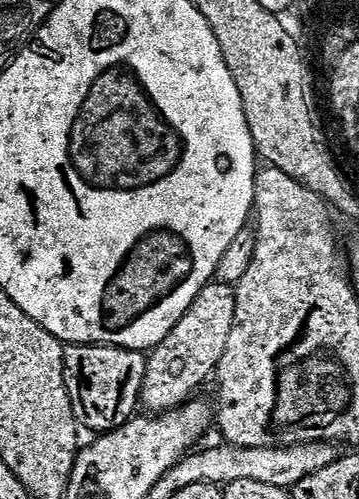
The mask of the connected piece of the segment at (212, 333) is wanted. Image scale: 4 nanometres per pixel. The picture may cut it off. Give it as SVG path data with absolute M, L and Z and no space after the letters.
M211 283L203 287L200 295L196 295L192 307L188 307L180 323L176 323L176 327L172 327L168 336L146 357L140 401L150 408L147 410L151 414L161 415L185 405L195 396L196 389L209 377L211 380L218 360L224 355L235 315L236 299L234 289L229 284Z

